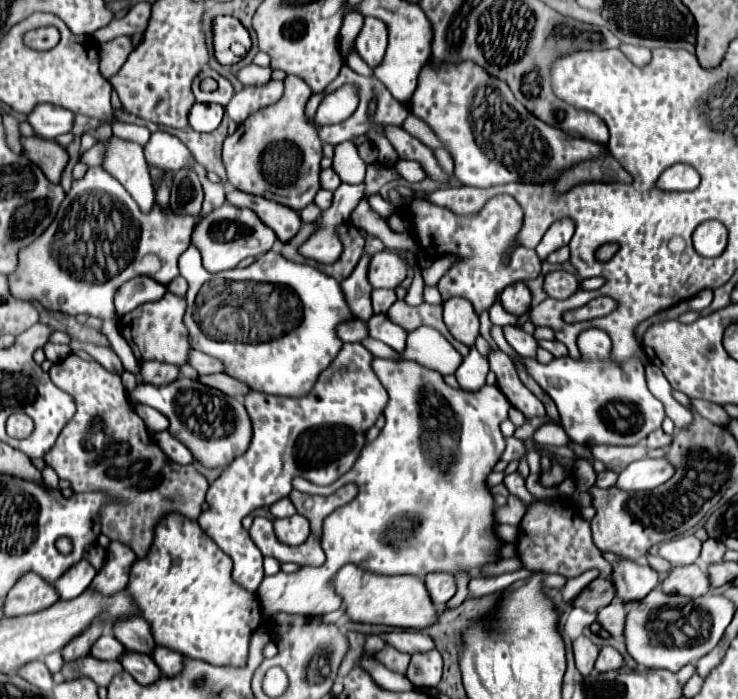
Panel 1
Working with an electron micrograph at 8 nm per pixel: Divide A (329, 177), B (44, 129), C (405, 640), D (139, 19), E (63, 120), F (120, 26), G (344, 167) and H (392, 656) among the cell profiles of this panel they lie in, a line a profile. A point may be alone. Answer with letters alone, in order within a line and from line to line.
A
B E
C
D F
G
H

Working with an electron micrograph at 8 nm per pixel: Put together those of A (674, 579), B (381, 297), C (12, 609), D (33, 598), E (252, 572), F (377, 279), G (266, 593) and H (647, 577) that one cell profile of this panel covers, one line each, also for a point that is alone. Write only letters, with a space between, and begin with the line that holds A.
A
B
C D
E
F
G
H

